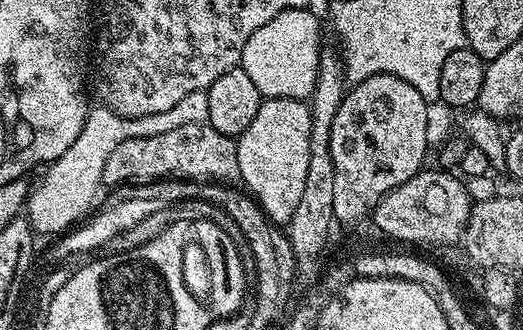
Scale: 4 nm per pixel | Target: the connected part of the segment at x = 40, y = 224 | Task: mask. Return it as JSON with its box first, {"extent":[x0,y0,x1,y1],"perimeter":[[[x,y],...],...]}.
{"extent":[24,91,209,232],"perimeter":[[[204,91],[188,93],[188,97],[176,101],[172,109],[164,109],[164,113],[148,113],[144,117],[124,117],[107,107],[91,106],[86,114],[84,129],[80,129],[80,137],[76,137],[76,141],[64,149],[60,158],[43,170],[46,172],[43,173],[38,188],[29,192],[24,215],[29,219],[30,227],[60,232],[60,229],[73,228],[79,221],[85,220],[99,198],[98,190],[103,190],[104,165],[120,141],[132,141],[132,137],[156,137],[160,133],[168,133],[168,129],[177,129],[180,125],[200,125],[209,121],[208,97]]]}

